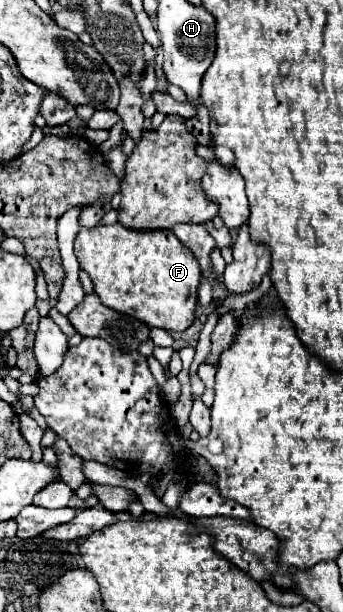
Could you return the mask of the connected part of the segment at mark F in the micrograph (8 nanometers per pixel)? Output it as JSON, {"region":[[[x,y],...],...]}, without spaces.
{"region":[[[119,223],[81,229],[75,239],[75,255],[79,267],[89,273],[95,293],[103,305],[131,315],[147,323],[147,327],[159,327],[165,331],[185,331],[193,323],[197,309],[197,289],[203,279],[203,271],[195,255],[191,255],[191,251],[173,235],[173,231],[133,231]]]}

